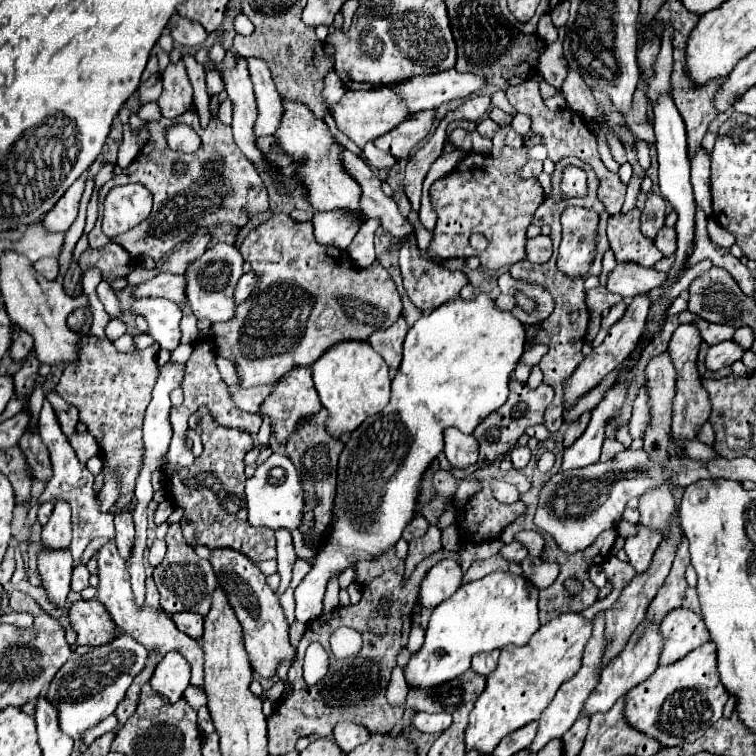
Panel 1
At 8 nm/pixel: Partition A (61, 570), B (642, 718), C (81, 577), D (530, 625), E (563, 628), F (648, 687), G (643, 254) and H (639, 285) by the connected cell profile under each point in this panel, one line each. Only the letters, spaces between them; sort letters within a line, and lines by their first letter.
A
B F
C
D
E
G
H

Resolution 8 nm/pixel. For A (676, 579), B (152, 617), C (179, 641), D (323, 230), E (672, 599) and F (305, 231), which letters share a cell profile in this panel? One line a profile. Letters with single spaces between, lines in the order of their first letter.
A E
B C
D
F

